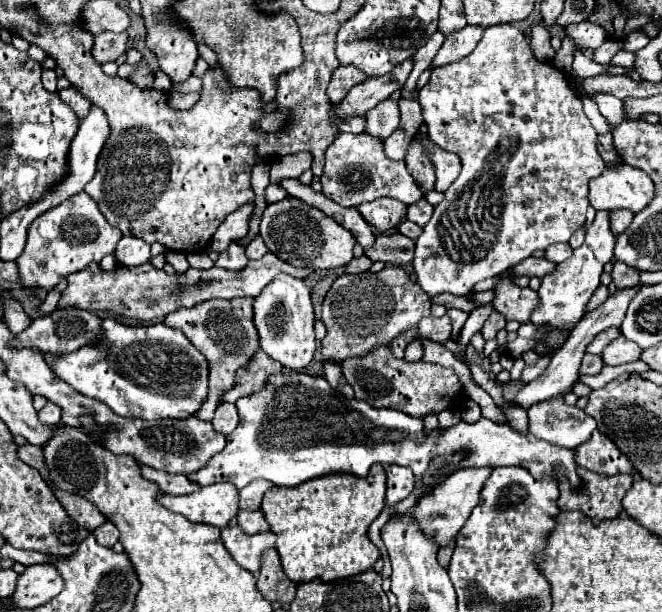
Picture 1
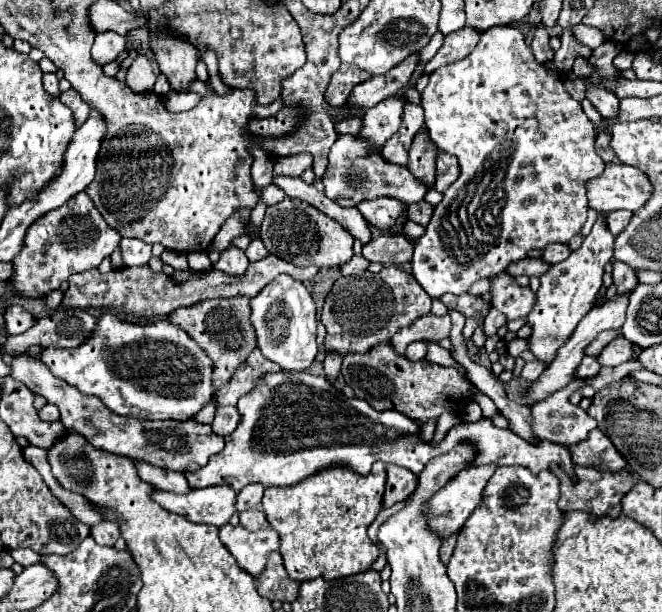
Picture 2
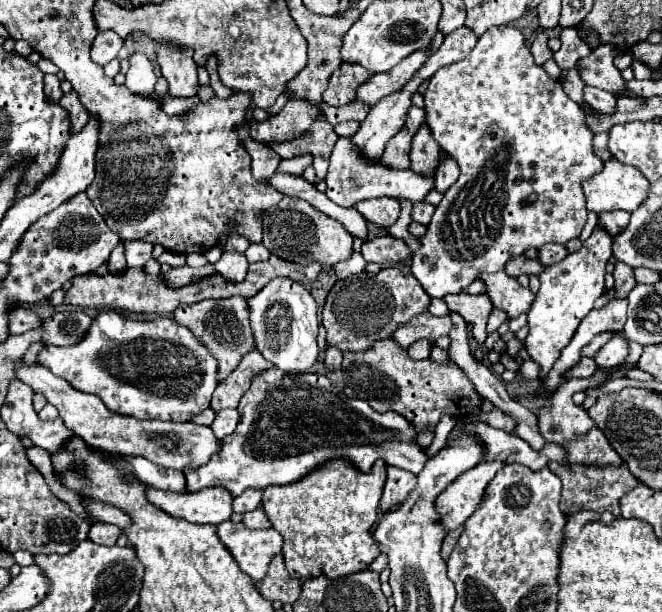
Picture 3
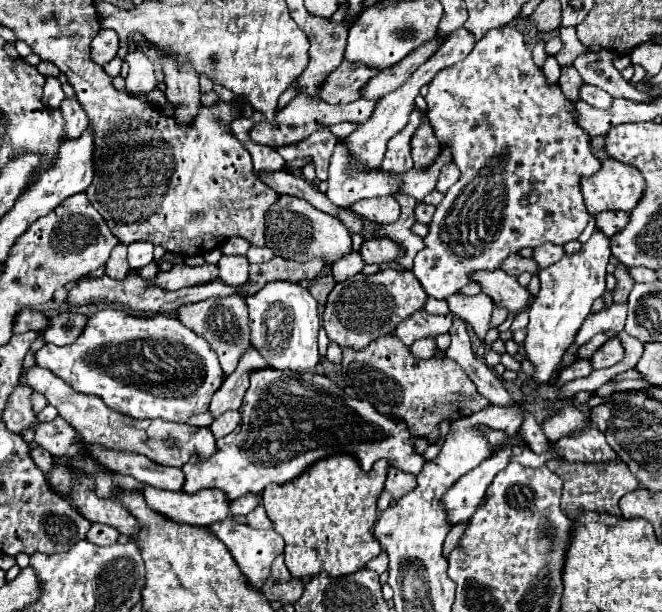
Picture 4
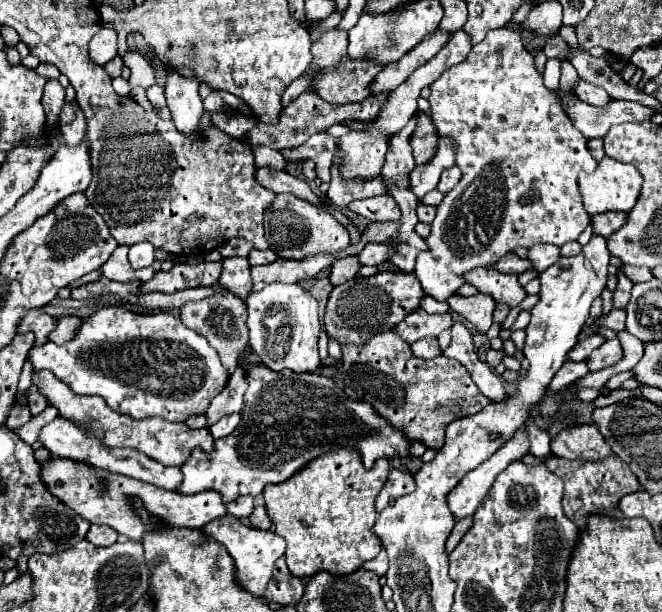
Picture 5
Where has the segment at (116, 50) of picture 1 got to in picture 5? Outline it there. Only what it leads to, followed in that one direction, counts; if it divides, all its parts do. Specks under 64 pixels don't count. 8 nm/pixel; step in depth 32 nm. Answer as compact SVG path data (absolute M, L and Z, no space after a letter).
M102 26L90 42L90 60L104 66L106 62L110 62L116 56L116 52L118 52L116 32L112 28Z

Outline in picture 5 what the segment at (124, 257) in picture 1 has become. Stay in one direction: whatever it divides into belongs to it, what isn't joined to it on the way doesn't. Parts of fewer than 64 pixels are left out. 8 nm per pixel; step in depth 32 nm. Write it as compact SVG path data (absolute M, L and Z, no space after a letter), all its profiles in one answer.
M138 242L138 244L130 246L128 258L130 258L132 268L150 266L154 262L154 246L150 246L150 242Z

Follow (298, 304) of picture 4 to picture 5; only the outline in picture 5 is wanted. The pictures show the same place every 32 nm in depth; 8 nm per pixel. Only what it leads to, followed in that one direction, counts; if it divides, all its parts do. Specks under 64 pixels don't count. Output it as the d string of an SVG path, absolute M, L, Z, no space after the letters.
M268 284L260 292L252 292L246 298L248 306L248 330L252 350L266 362L270 370L314 372L322 362L318 356L318 302L300 284Z

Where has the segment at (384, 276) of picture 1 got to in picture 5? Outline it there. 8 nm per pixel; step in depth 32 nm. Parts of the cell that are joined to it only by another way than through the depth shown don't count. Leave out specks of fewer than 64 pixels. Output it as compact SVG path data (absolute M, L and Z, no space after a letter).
M386 270L368 278L356 276L340 286L334 286L334 290L330 292L324 314L326 334L328 338L334 338L342 346L344 344L362 346L376 334L396 328L400 320L404 320L410 312L420 308L424 296L426 294L422 294L422 286L414 274Z

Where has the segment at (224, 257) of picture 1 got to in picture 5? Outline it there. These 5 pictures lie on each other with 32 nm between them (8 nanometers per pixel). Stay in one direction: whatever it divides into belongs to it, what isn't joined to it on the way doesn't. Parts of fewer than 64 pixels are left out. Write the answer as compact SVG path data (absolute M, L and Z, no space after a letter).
M230 256L222 258L222 274L220 274L222 286L226 286L232 294L246 300L250 294L252 278L250 278L250 264L248 258Z

